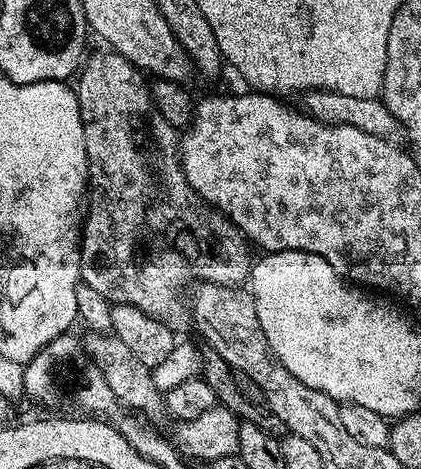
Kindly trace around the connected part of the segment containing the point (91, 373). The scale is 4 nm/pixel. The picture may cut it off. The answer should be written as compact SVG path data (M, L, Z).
M65 334L54 338L34 358L23 365L24 388L40 404L48 408L73 408L73 413L84 418L112 418L118 409L118 401L114 390L106 386L106 378L102 378L102 370L84 349L81 337Z

